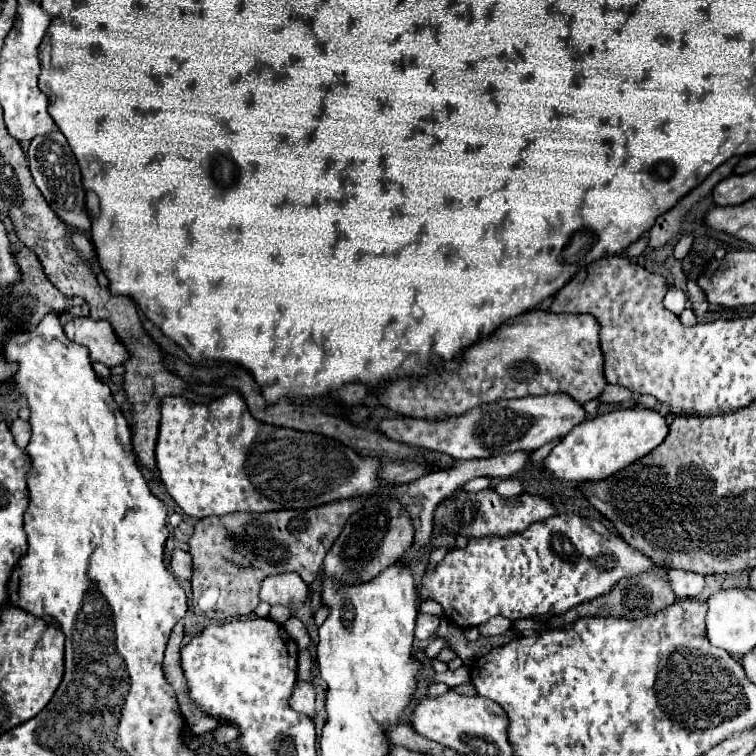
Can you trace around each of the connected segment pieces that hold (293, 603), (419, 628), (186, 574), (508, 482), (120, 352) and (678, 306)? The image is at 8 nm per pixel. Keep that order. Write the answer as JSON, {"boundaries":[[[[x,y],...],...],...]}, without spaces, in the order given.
{"boundaries":[[[[297,572],[273,574],[261,582],[259,598],[261,602],[269,602],[269,604],[301,608],[307,600],[307,586],[301,580],[301,576],[297,576]]],[[[419,612],[417,614],[417,624],[415,624],[415,638],[417,640],[429,640],[429,638],[433,638],[435,632],[437,632],[437,624],[439,624],[437,616]]],[[[175,550],[175,552],[173,552],[171,572],[173,572],[179,580],[189,580],[189,578],[191,578],[193,568],[191,568],[191,556],[189,556],[189,552],[183,552],[183,550]]],[[[503,479],[495,488],[498,494],[503,496],[503,498],[510,498],[513,496],[518,496],[523,491],[522,484],[515,479]]],[[[73,318],[65,324],[65,334],[69,340],[83,344],[89,350],[91,362],[101,362],[113,368],[129,360],[129,352],[115,336],[111,324],[105,324],[105,320]]],[[[669,288],[669,292],[663,298],[663,306],[673,312],[675,316],[679,316],[685,308],[687,308],[687,294],[677,290],[677,288]]]]}

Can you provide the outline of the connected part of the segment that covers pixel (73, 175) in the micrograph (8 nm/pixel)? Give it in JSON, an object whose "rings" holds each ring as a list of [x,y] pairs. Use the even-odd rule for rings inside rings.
{"rings":[[[55,130],[49,136],[39,136],[37,140],[31,140],[27,158],[29,158],[31,176],[37,184],[37,188],[41,190],[41,194],[45,196],[47,204],[51,206],[51,210],[65,224],[73,226],[73,230],[89,232],[91,218],[89,218],[87,208],[85,208],[85,190],[83,190],[83,184],[81,184],[81,172],[79,172],[77,160],[73,156],[65,136],[59,130]]]}

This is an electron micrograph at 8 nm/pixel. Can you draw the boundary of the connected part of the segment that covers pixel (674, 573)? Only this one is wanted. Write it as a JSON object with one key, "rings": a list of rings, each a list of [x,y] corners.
{"rings":[[[667,570],[669,584],[673,586],[677,598],[693,598],[701,594],[705,586],[705,576],[695,574],[695,572],[685,572],[685,570]]]}

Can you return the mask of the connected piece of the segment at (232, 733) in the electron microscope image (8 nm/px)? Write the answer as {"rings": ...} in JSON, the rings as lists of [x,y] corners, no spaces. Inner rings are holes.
{"rings":[[[219,724],[219,728],[215,730],[215,740],[217,742],[231,742],[231,740],[237,740],[241,736],[239,728],[233,726],[233,724]]]}

